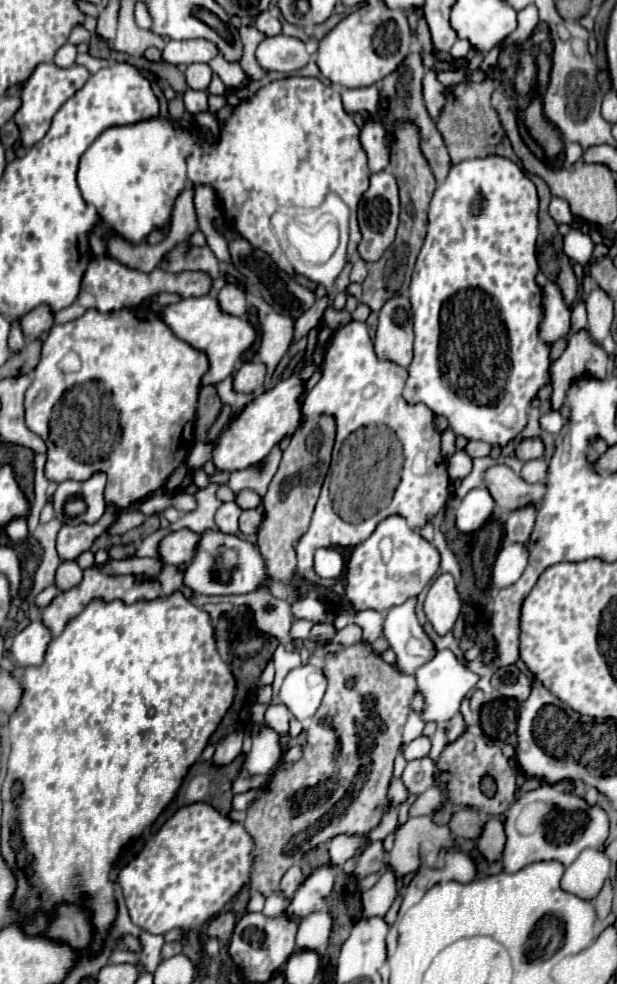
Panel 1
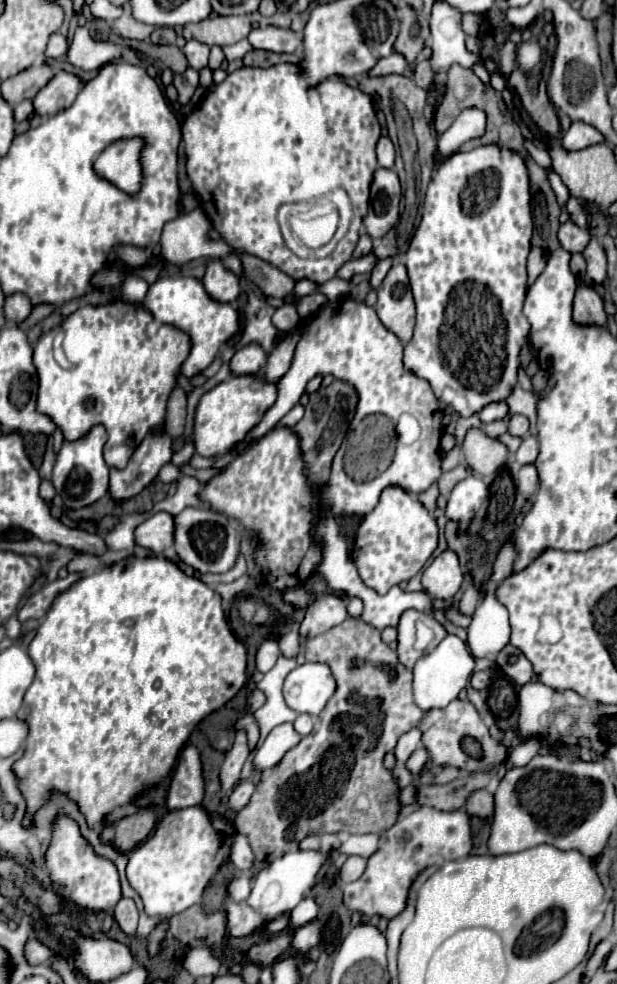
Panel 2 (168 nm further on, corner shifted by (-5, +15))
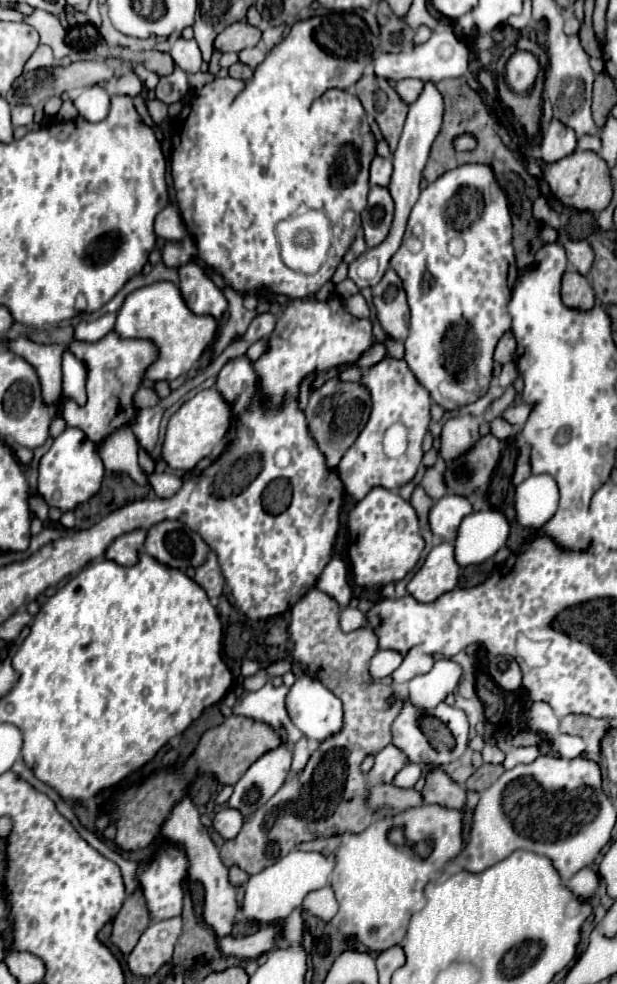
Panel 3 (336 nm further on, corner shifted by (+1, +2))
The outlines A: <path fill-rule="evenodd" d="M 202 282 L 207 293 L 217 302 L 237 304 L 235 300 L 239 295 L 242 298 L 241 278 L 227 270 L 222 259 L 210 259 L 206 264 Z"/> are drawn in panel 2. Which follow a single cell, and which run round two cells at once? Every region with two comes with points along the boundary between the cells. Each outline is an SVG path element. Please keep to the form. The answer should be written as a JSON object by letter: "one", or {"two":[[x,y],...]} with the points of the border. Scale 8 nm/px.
{"A":"one"}

